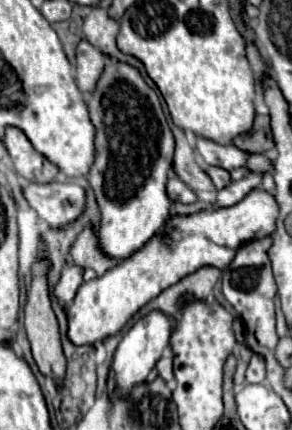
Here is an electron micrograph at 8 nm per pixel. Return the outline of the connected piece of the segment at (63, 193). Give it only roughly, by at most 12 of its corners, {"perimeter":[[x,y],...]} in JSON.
{"perimeter":[[28,183],[28,205],[52,227],[82,215],[84,187]]}

